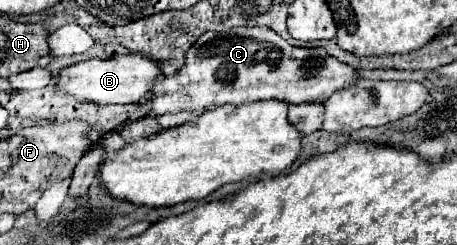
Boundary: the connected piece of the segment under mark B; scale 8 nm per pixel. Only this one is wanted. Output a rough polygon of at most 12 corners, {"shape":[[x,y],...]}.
{"shape":[[116,54],[64,68],[58,88],[96,104],[152,98],[160,64]]}

